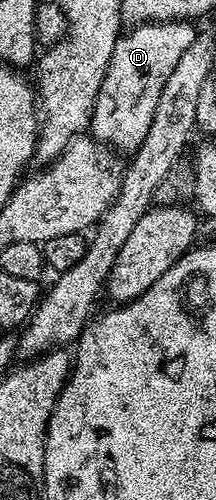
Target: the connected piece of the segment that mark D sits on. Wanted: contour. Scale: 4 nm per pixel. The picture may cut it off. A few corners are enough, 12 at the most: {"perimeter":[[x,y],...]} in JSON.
{"perimeter":[[194,27],[119,35],[90,119],[93,139],[133,154]]}

